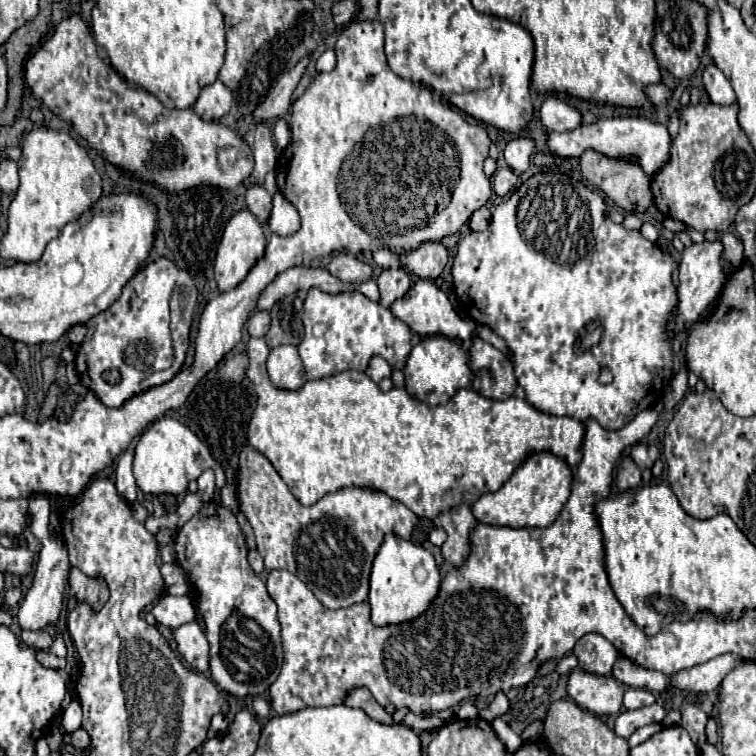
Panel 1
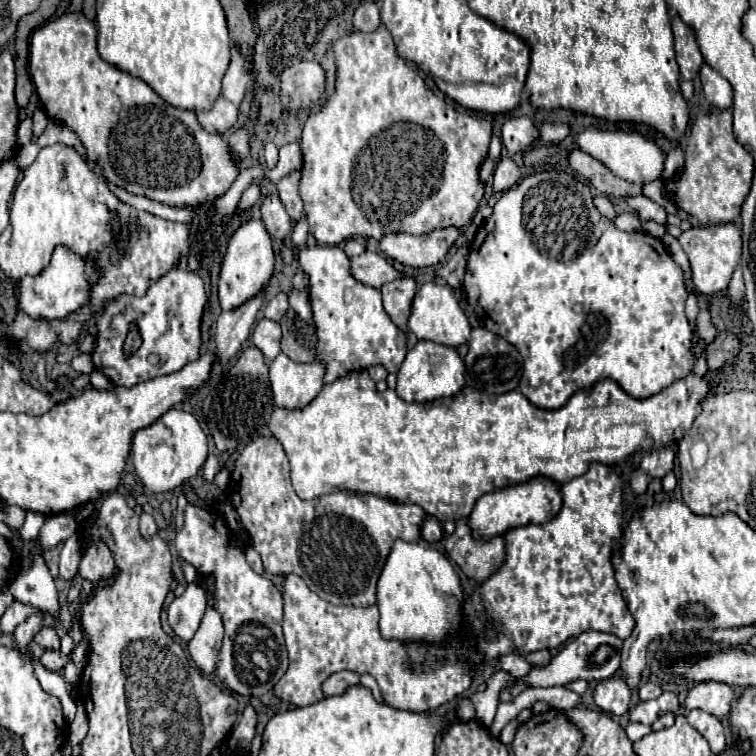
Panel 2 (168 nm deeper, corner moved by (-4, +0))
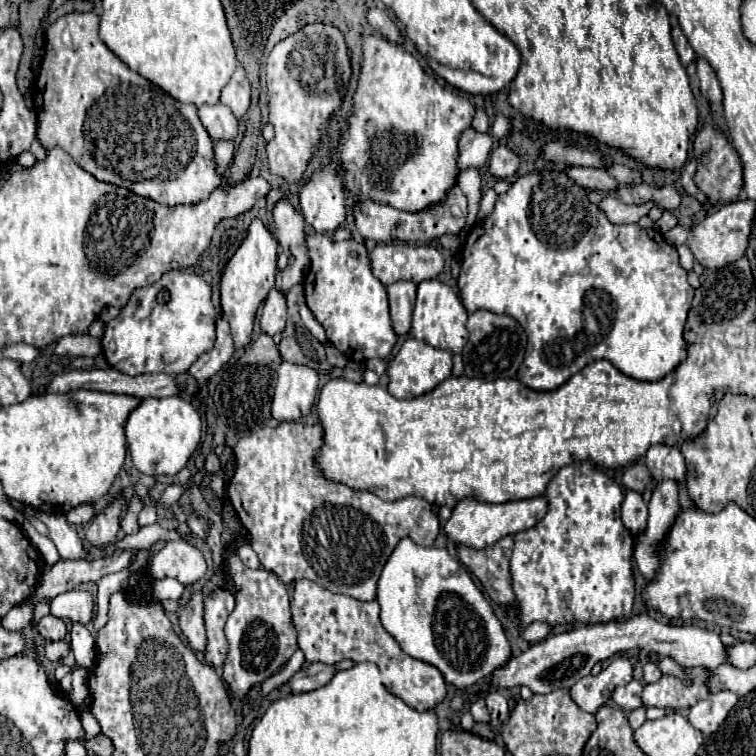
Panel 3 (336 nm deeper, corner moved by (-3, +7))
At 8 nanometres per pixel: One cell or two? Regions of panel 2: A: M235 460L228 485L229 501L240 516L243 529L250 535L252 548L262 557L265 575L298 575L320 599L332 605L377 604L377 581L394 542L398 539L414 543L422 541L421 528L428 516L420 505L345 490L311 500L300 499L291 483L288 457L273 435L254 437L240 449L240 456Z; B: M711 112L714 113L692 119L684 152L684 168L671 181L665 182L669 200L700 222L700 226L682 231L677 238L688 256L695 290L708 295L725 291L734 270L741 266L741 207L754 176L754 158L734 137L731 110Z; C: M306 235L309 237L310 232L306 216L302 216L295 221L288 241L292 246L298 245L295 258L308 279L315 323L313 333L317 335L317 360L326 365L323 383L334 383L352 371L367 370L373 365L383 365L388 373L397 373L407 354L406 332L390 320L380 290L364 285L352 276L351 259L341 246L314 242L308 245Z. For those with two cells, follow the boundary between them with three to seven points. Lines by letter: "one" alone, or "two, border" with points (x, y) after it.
A: one
B: two, border (739, 221), (719, 223), (700, 226)
C: one

